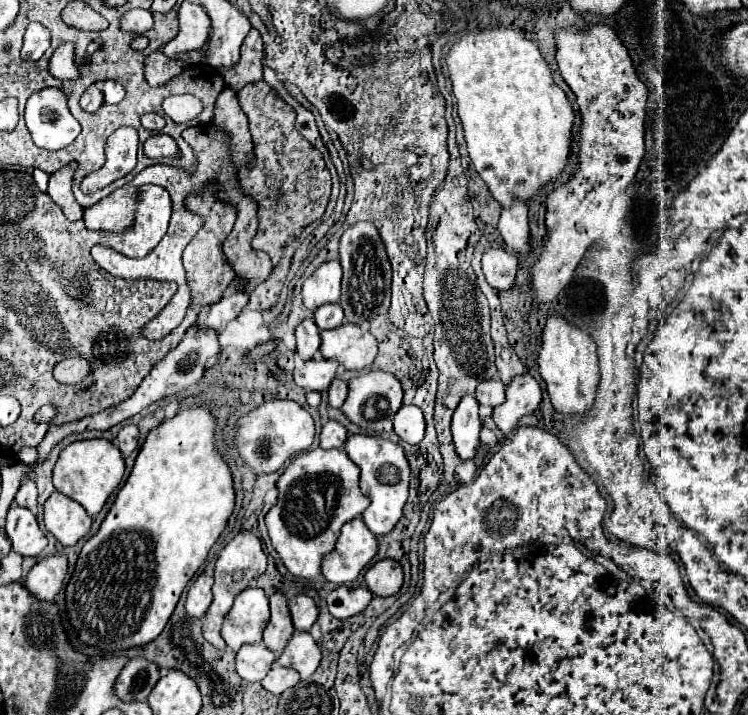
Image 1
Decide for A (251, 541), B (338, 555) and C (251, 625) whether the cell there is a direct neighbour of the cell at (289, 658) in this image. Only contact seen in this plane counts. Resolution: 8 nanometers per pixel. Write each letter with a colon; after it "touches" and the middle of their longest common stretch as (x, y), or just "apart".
A: apart
B: apart
C: apart

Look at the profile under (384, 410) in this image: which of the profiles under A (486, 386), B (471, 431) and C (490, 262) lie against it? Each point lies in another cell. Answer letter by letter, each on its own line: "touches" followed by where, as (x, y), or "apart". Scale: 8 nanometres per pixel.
A: apart
B: apart
C: apart

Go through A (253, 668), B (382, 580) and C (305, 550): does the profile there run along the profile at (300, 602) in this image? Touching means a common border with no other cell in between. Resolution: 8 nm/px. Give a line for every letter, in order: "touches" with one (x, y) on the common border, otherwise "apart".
A: apart
B: apart
C: apart

